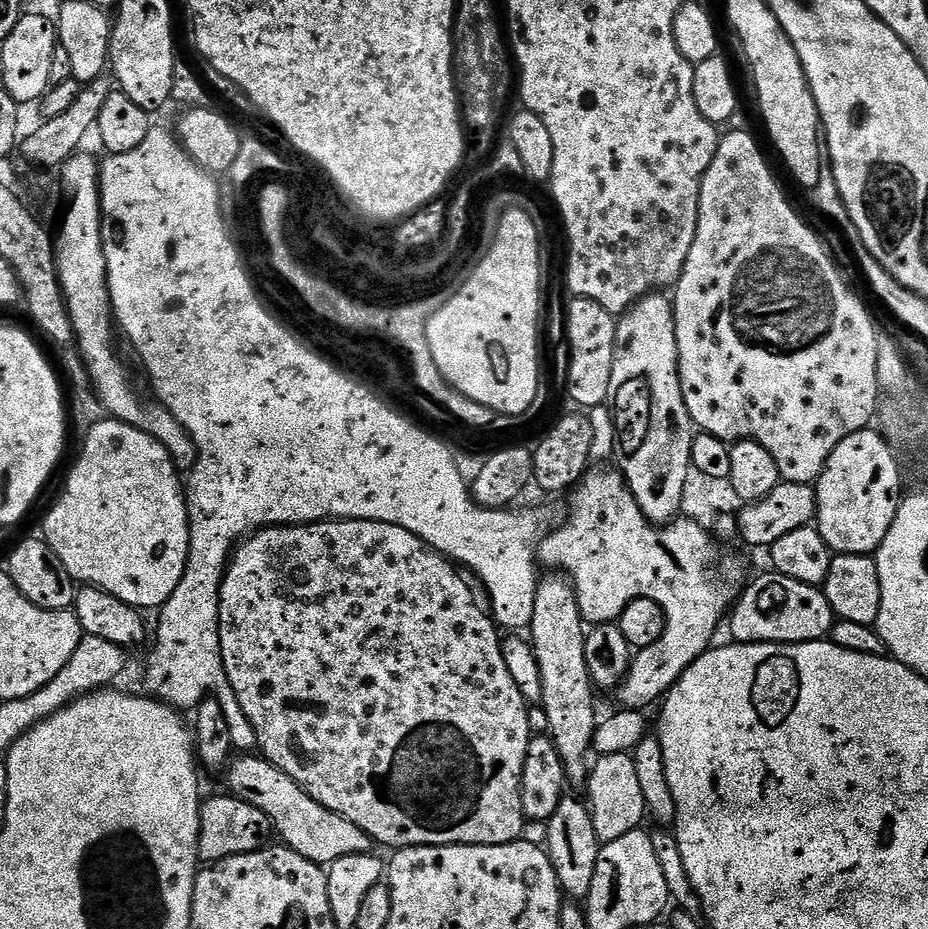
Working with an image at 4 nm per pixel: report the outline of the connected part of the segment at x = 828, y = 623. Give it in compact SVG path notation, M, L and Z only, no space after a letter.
M768 570L765 576L750 584L739 593L730 612L731 639L735 643L805 644L811 640L823 640L831 633L834 623L832 607L817 585L794 582L794 578L786 578L775 570Z

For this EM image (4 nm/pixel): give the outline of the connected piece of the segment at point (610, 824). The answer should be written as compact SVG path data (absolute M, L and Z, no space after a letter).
M626 752L610 754L600 756L596 761L591 765L586 781L586 803L592 814L594 834L598 834L601 845L606 845L639 829L645 823L646 813L642 785L638 783L638 774L634 771L631 755Z

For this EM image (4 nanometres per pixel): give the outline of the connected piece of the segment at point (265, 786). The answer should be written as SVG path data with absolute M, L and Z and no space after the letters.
M244 754L233 759L226 769L226 775L227 791L239 800L249 800L254 806L258 806L258 810L262 810L262 814L270 818L278 836L284 839L281 841L298 854L302 854L302 858L327 866L350 854L366 854L373 851L374 841L365 832L358 830L354 822L314 802L314 798L310 798L310 794L306 794L306 790L302 790L302 786L294 782L294 778L290 778L259 755Z

